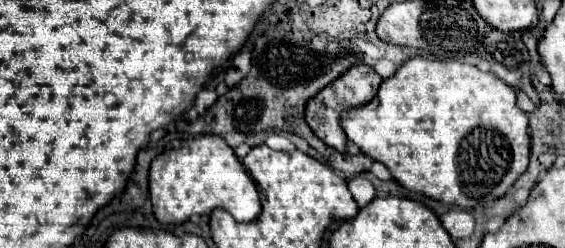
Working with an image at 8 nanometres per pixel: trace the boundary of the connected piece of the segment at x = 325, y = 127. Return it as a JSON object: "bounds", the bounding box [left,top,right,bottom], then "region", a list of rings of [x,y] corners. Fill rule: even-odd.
{"bounds":[305,64,381,152],"region":[[[357,64],[351,70],[347,70],[345,74],[341,74],[341,78],[333,80],[333,84],[325,86],[321,92],[317,92],[317,96],[309,98],[307,106],[305,106],[305,120],[309,124],[309,128],[331,148],[339,150],[339,152],[347,152],[347,136],[341,128],[341,112],[347,108],[357,108],[363,106],[367,102],[371,102],[371,98],[377,94],[381,84],[381,76],[365,64]],[[319,118],[325,118],[325,124],[319,122]]]}

